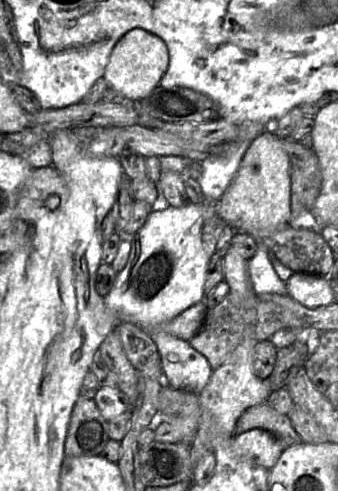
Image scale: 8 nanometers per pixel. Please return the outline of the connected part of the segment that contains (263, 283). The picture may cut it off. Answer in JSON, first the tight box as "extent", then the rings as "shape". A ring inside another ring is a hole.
{"extent":[247,243,286,295],"shape":[[[257,243],[256,254],[247,261],[248,274],[253,290],[257,295],[286,295],[286,282],[281,280],[270,259],[269,249],[263,243]]]}

